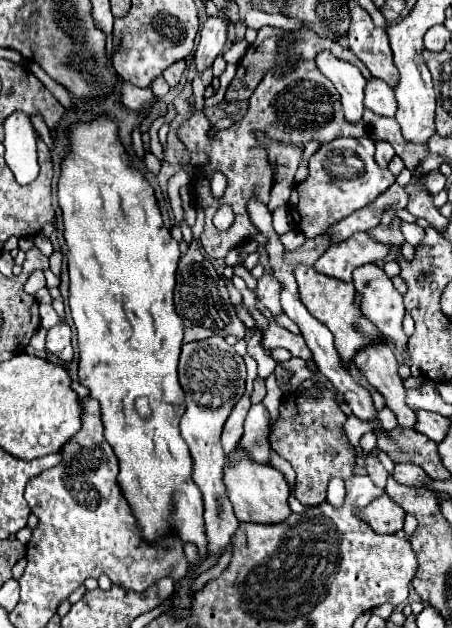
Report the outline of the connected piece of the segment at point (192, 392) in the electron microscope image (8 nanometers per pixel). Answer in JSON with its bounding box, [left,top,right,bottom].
[179,337,247,555]

